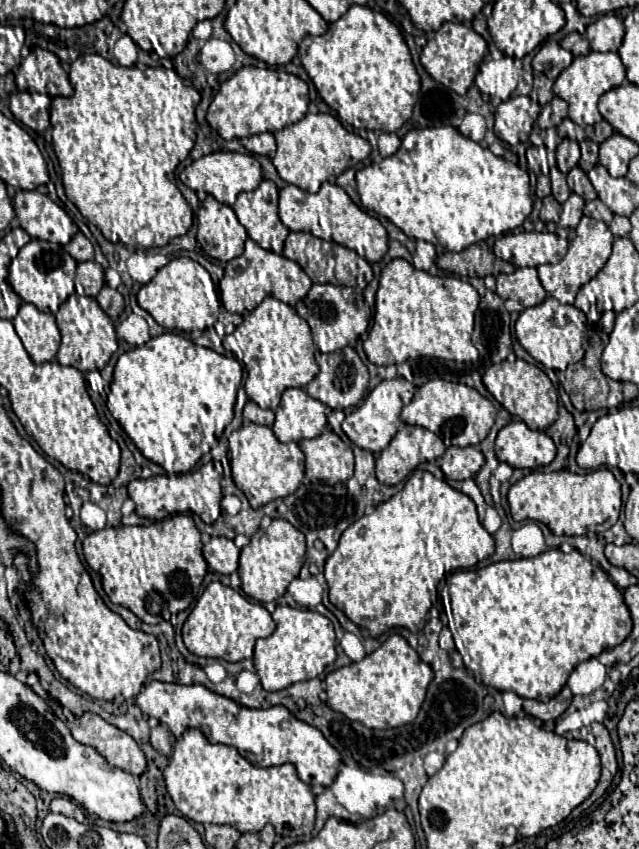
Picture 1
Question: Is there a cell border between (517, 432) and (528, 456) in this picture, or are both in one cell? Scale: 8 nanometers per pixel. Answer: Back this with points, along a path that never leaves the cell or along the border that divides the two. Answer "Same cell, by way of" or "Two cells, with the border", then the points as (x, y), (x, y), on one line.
Same cell, by way of (524, 444)

